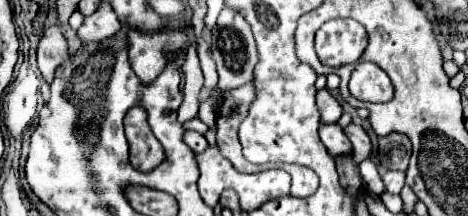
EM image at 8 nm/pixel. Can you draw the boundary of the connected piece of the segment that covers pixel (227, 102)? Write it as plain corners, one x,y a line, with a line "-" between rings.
244,84
236,90
228,90
224,94
220,88
214,88
214,96
218,98
218,150
220,154
232,162
232,166
240,172
248,172
250,164
242,160
242,146
238,140
238,126
248,114
248,106
254,100
254,86

